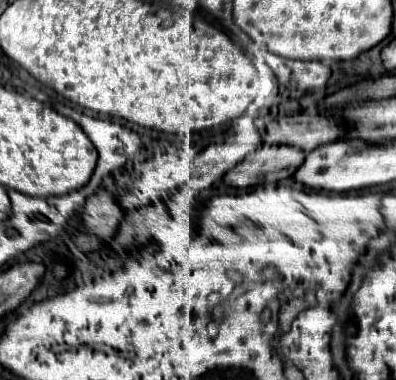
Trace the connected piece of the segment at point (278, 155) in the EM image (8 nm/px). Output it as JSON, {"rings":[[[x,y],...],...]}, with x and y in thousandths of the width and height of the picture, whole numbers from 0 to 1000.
{"rings":[[[659,384],[573,453],[563,474],[593,495],[654,489],[654,468],[664,484],[705,479],[735,468],[765,421],[765,400],[740,384]]]}

